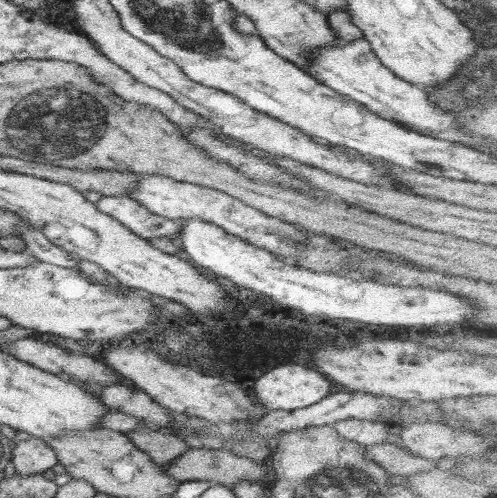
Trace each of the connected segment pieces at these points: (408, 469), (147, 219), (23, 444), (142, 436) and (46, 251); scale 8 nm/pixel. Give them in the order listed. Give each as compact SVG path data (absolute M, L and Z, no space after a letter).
M388 443L365 446L366 456L374 460L389 475L408 476L420 471L428 471L437 466L436 461L414 456L400 445Z
M102 195L95 204L98 210L121 222L128 230L146 240L154 237L172 236L180 232L180 219L170 220L152 214L146 206L138 204L129 195Z
M38 437L15 440L11 460L22 476L43 473L59 463L56 451L50 448L46 439Z
M140 428L126 432L126 436L161 466L174 462L190 448L180 437L156 429Z
M28 225L26 229L20 231L20 237L24 240L26 249L32 252L38 261L79 270L79 262L75 255L56 246L37 228Z

